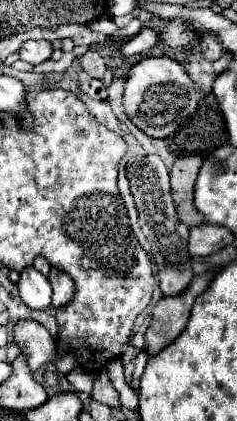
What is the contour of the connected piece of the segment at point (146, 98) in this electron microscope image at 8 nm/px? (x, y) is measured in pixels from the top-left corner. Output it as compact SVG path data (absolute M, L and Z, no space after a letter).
M145 58L137 62L129 70L129 78L125 82L125 94L123 94L123 106L131 122L143 130L147 136L153 138L167 138L173 134L181 120L189 118L201 100L201 92L191 82L185 68L171 58Z

